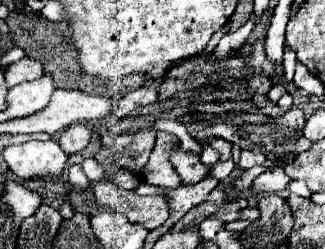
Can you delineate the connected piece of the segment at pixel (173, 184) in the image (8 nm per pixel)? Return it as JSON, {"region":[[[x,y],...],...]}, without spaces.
{"region":[[[157,132],[155,146],[149,156],[148,164],[142,168],[140,178],[148,184],[164,186],[164,188],[178,188],[182,180],[178,172],[170,164],[170,152],[179,143],[179,139],[169,133]]]}

